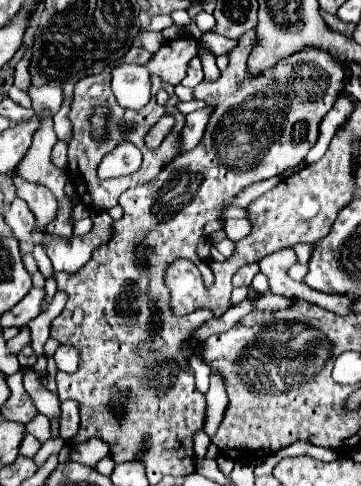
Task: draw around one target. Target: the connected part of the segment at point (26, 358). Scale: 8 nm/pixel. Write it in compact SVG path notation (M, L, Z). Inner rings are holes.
M30 343L17 354L17 358L21 366L32 367L37 361L37 356Z

